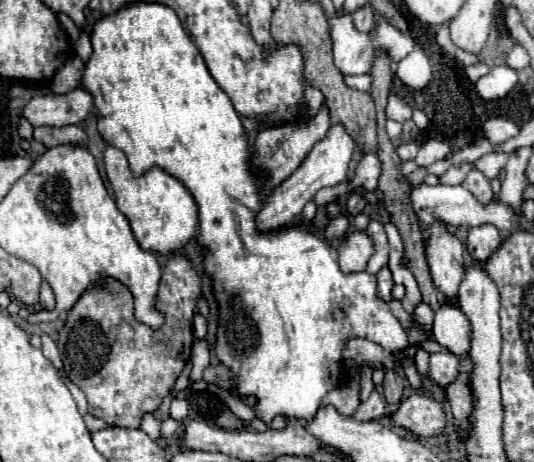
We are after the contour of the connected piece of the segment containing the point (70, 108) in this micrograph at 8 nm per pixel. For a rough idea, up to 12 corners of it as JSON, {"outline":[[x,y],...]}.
{"outline":[[78,86],[34,96],[24,118],[36,126],[82,122],[94,100]]}

